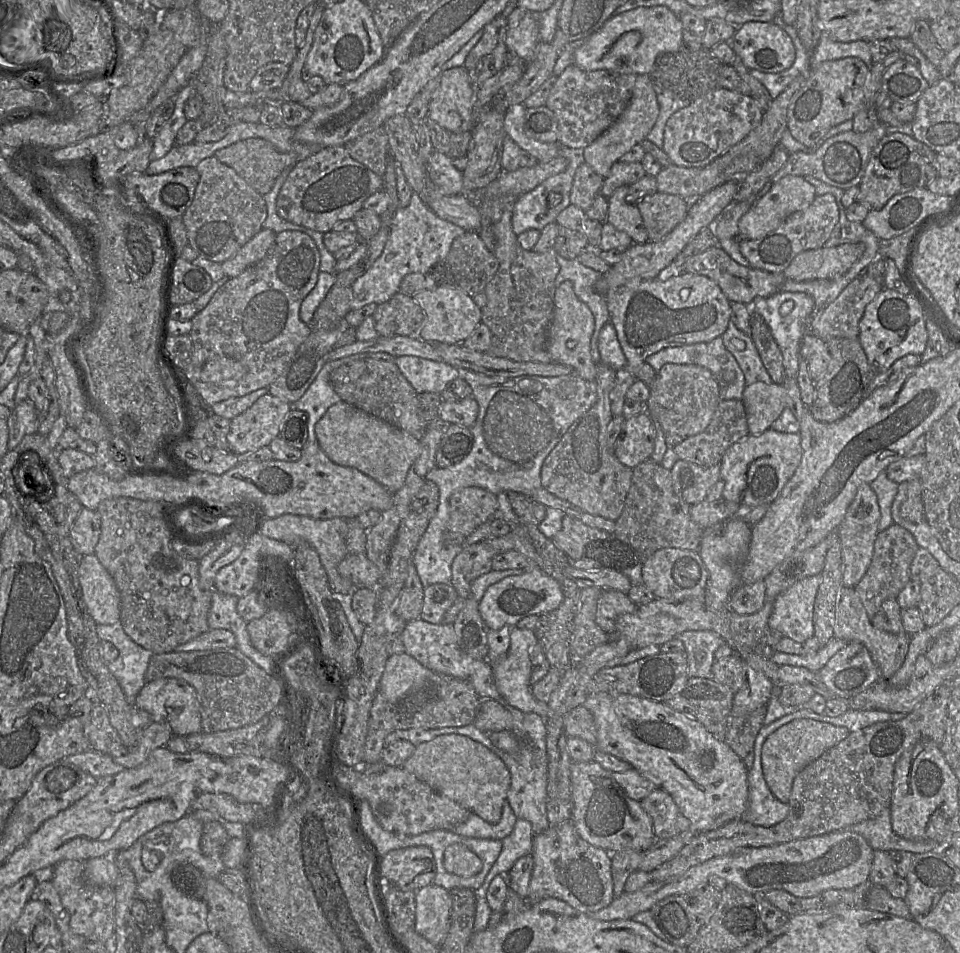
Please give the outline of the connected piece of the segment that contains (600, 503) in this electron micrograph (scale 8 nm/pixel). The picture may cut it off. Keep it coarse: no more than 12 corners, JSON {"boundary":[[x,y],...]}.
{"boundary":[[616,373],[541,468],[548,492],[615,522],[634,470],[607,445]]}

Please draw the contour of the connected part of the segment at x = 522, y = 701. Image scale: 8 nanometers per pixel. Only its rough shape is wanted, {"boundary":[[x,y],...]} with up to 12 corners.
{"boundary":[[513,626],[510,647],[493,662],[496,687],[510,705],[546,719],[531,692],[534,629]]}

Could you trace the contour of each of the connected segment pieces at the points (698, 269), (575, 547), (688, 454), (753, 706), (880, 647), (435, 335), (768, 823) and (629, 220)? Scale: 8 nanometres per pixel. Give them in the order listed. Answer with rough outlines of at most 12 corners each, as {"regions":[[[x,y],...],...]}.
{"regions":[[[720,247],[683,271],[709,277],[731,303],[779,292],[784,273],[743,266]],[[565,515],[553,541],[570,560],[611,535]],[[721,399],[706,429],[677,444],[680,460],[719,464],[749,434],[743,401]],[[745,664],[744,683],[730,715],[744,716],[766,705],[773,682]],[[854,588],[839,593],[833,634],[863,644],[881,678],[903,665],[911,638],[875,628]],[[454,283],[413,295],[424,311],[418,337],[462,344],[482,309]],[[763,725],[748,770],[748,807],[741,818],[772,827],[790,810],[763,775],[762,748],[779,729]],[[629,185],[608,198],[606,222],[634,244],[649,241],[637,204],[627,202]]]}

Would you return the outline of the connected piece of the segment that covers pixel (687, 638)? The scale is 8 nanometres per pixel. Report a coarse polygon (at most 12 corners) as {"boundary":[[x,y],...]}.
{"boundary":[[708,630],[678,634],[688,676],[713,679],[715,651],[726,640]]}

